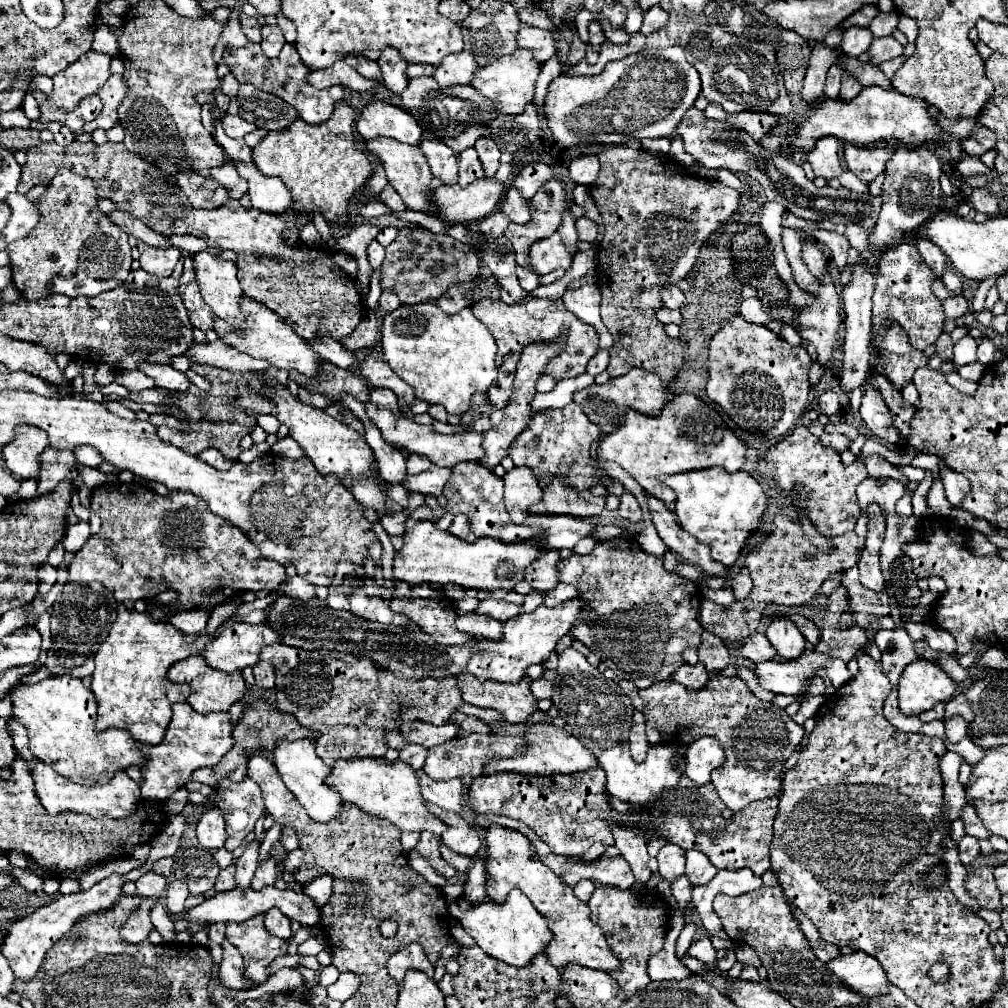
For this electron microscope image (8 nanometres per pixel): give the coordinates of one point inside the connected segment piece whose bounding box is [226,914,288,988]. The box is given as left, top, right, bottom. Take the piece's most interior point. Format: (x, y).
(258, 948)

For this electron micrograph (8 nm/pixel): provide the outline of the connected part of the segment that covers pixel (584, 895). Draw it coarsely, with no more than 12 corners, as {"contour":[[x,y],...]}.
{"contour":[[582,880],[574,886],[576,898],[588,902],[594,888],[594,882]]}

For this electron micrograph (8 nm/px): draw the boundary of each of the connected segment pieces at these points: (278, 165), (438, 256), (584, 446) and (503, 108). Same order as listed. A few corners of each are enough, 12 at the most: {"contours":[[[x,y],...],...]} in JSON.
{"contours":[[[356,110],[302,118],[252,150],[292,192],[294,212],[348,222],[372,174]],[[400,228],[380,268],[402,304],[436,302],[470,282],[468,244]],[[580,404],[540,410],[512,442],[510,458],[546,488],[558,466],[578,490],[597,475],[590,444],[600,428]],[[518,48],[478,68],[472,86],[520,114],[534,98],[542,64]]]}

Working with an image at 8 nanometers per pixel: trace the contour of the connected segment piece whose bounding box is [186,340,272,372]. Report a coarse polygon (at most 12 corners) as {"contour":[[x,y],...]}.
{"contour":[[222,340],[192,344],[192,362],[232,372],[258,372],[268,360],[246,356]]}

